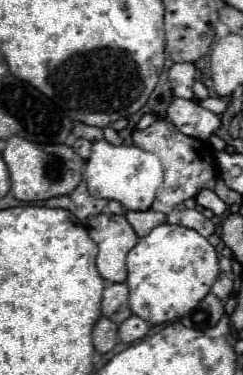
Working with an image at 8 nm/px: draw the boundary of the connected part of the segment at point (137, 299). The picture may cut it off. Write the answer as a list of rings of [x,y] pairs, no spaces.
[[[159,225],[149,235],[141,237],[127,257],[127,281],[131,311],[153,323],[171,323],[197,307],[211,291],[219,275],[219,257],[215,247],[195,229],[183,225]]]

